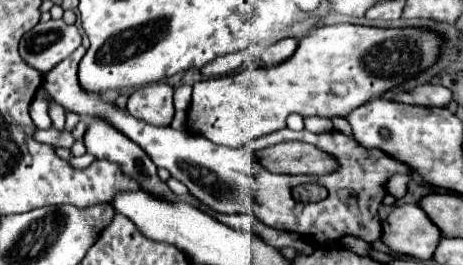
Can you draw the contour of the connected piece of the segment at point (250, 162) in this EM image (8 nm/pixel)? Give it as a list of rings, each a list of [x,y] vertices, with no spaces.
[[[77,47],[73,55],[63,59],[49,75],[43,79],[43,87],[49,91],[49,95],[67,111],[75,111],[89,117],[103,117],[113,127],[117,127],[121,133],[125,133],[131,141],[135,141],[157,167],[167,169],[177,181],[185,183],[189,193],[217,213],[251,213],[261,223],[281,229],[281,231],[295,231],[309,241],[317,245],[335,245],[345,235],[359,237],[367,243],[373,243],[381,237],[381,221],[375,213],[379,205],[383,203],[383,197],[387,195],[385,183],[389,177],[401,173],[411,175],[413,169],[405,163],[401,163],[395,157],[389,157],[381,149],[367,149],[359,145],[355,139],[343,135],[341,131],[327,131],[327,133],[311,133],[307,129],[303,131],[291,131],[281,129],[281,141],[305,141],[321,151],[335,157],[341,167],[333,173],[327,173],[323,177],[315,177],[315,181],[321,181],[329,189],[329,197],[319,203],[301,203],[295,201],[291,195],[291,189],[299,183],[311,181],[311,177],[305,175],[277,175],[267,171],[251,149],[229,149],[215,145],[213,141],[205,139],[203,135],[191,135],[187,131],[175,131],[171,127],[153,127],[149,123],[143,123],[135,117],[131,117],[125,109],[119,109],[115,105],[109,105],[101,101],[99,95],[85,95],[77,83],[77,65],[85,55],[85,47]]]

